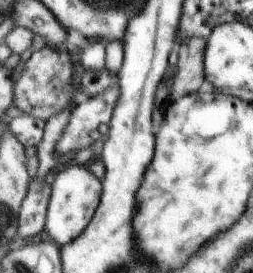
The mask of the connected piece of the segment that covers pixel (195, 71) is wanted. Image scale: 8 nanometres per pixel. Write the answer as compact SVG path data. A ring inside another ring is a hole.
M190 37L182 41L177 77L173 84L175 98L187 97L199 93L206 83L206 54L209 39L206 37Z

